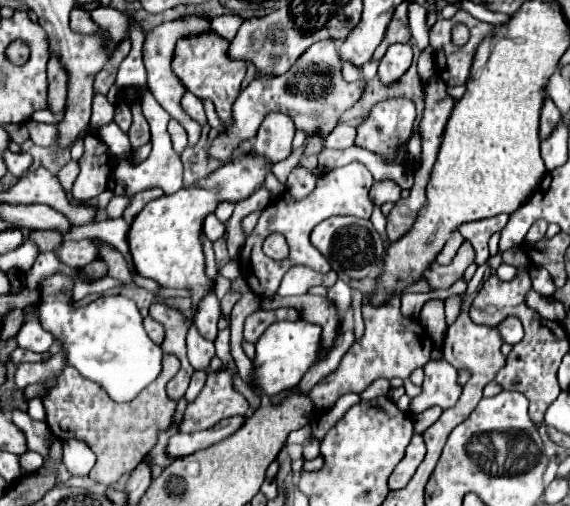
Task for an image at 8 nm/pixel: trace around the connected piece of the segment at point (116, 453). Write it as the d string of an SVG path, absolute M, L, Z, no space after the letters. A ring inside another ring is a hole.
M164 355L164 367L158 379L128 403L112 401L100 385L84 379L74 367L66 367L60 373L56 387L44 397L46 421L58 439L66 441L76 437L88 443L96 455L96 465L88 475L92 481L112 485L124 473L132 473L134 467L150 453L150 449L156 445L158 431L172 423L176 411L176 403L166 395L166 383L178 373L178 367L180 363L176 357Z

